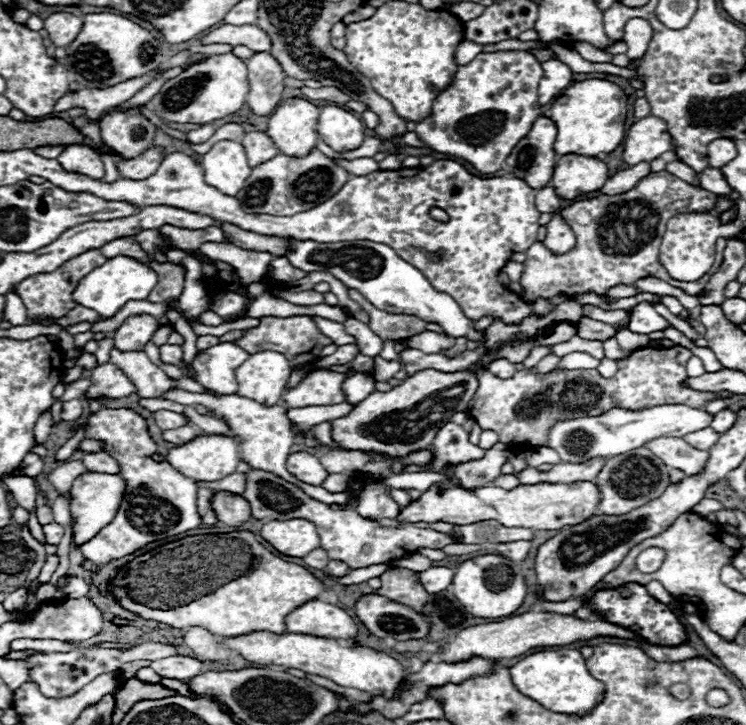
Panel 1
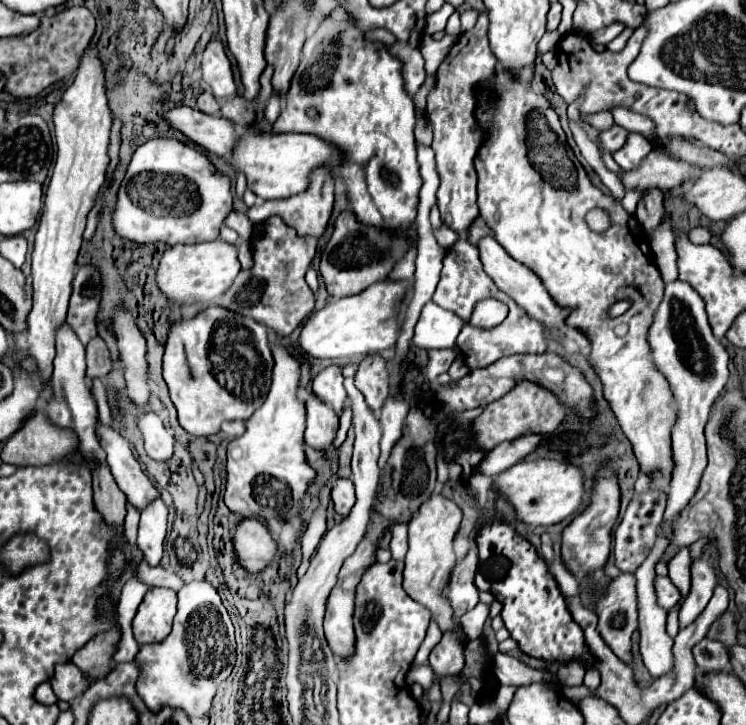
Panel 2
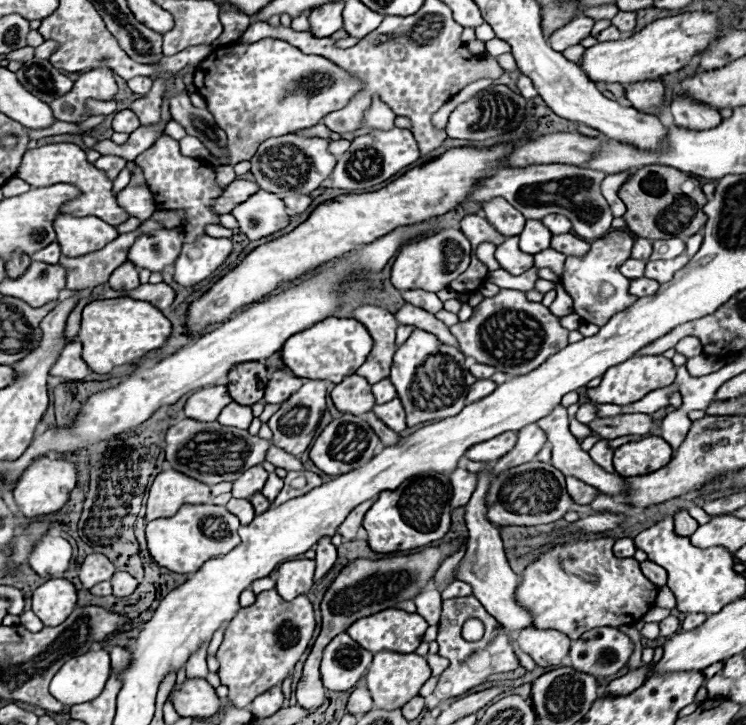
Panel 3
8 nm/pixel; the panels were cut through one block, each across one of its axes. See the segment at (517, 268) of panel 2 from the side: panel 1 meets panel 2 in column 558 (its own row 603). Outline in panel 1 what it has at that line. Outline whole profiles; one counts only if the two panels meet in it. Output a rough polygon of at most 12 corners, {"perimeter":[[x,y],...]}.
{"perimeter":[[310,600],[286,616],[286,630],[350,640],[346,610]]}

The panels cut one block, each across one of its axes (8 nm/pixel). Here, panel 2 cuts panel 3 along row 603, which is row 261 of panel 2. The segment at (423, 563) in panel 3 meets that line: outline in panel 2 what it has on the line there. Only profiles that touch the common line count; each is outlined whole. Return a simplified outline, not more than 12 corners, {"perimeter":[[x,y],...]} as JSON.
{"perimeter":[[336,218],[322,252],[328,294],[382,282],[418,240],[418,226],[386,230]]}

